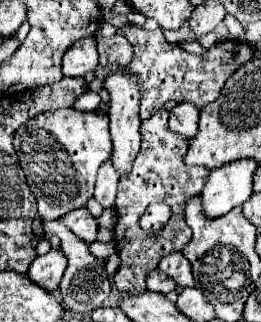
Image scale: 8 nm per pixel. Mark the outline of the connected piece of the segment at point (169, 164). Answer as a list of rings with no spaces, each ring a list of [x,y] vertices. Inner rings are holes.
[[[151,119],[141,123],[141,151],[133,161],[131,173],[121,177],[115,199],[115,211],[117,211],[115,243],[119,249],[121,265],[113,279],[121,295],[123,293],[139,295],[147,291],[145,279],[153,269],[157,269],[159,259],[173,251],[181,251],[191,239],[191,229],[185,223],[185,203],[201,191],[205,179],[209,177],[209,171],[205,171],[205,167],[185,167],[183,157],[187,147],[189,147],[189,139],[169,131],[165,123],[163,125],[151,123]],[[153,201],[163,201],[171,205],[173,215],[157,235],[145,235],[143,229],[139,227],[139,219],[145,207]]]

